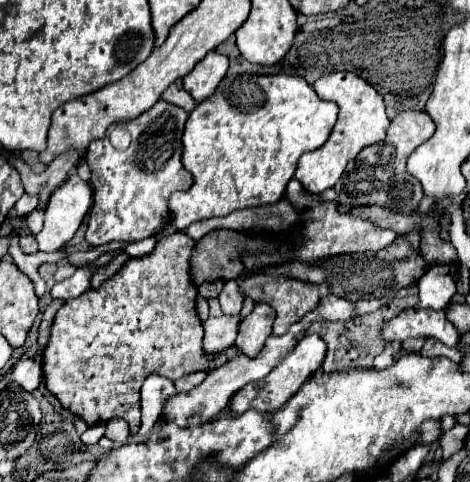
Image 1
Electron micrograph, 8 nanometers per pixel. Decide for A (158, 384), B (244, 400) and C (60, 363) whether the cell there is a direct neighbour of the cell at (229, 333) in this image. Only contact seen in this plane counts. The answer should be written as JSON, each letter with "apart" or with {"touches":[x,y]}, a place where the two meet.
{"A":"apart","B":"apart","C":{"touches":[202,343]}}

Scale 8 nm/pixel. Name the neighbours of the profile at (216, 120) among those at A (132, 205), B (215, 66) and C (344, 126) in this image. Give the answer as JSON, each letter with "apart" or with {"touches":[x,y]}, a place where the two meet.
{"A":{"touches":[184,167]},"B":{"touches":[214,90]},"C":{"touches":[330,132]}}

